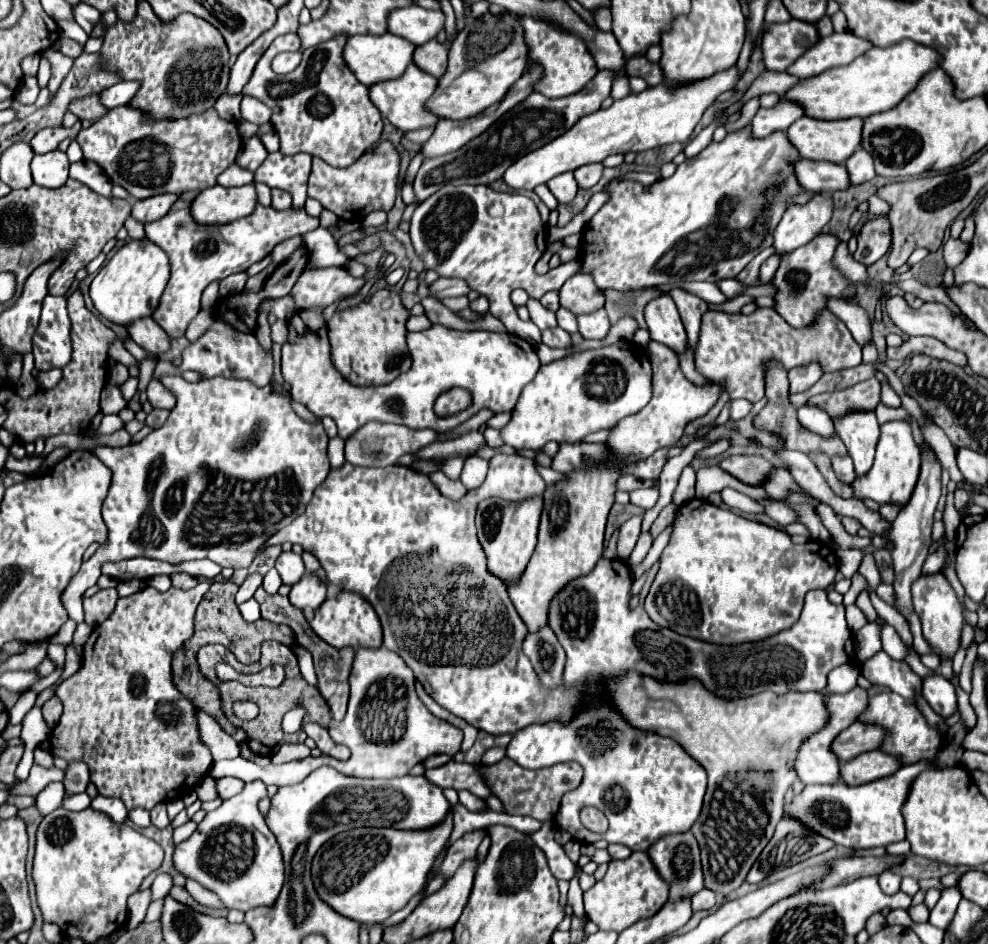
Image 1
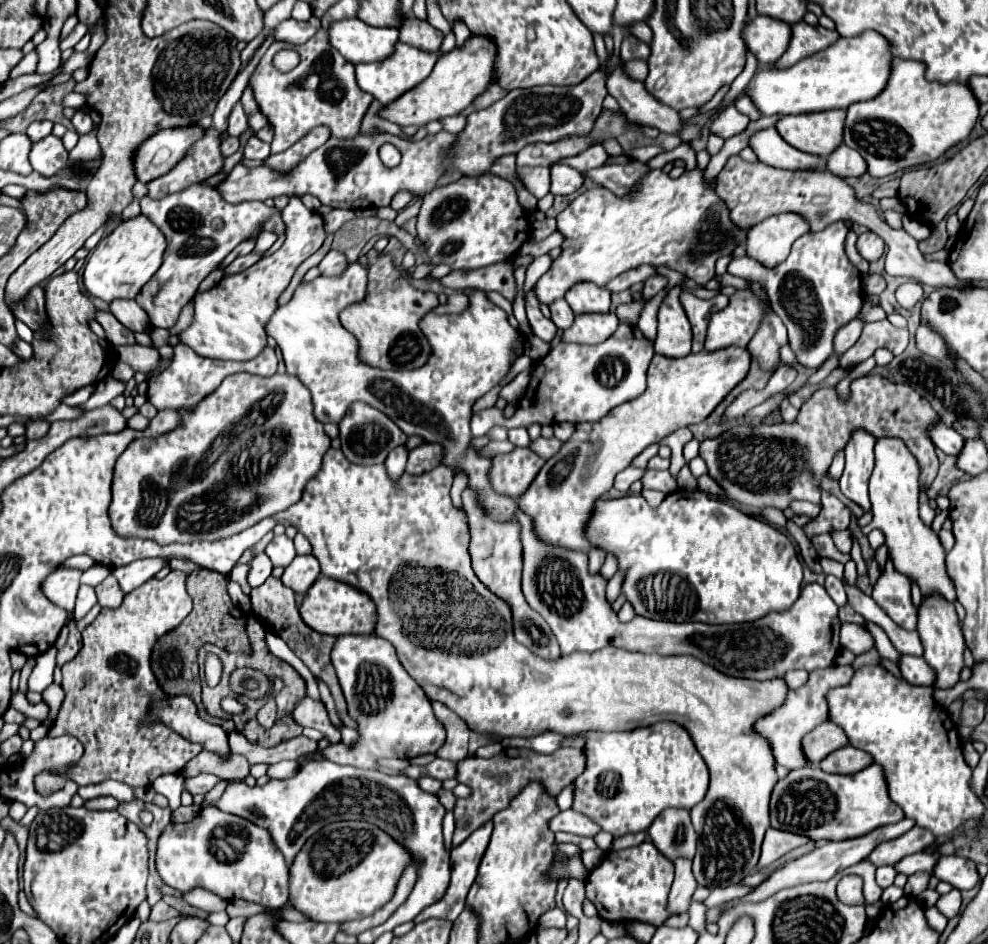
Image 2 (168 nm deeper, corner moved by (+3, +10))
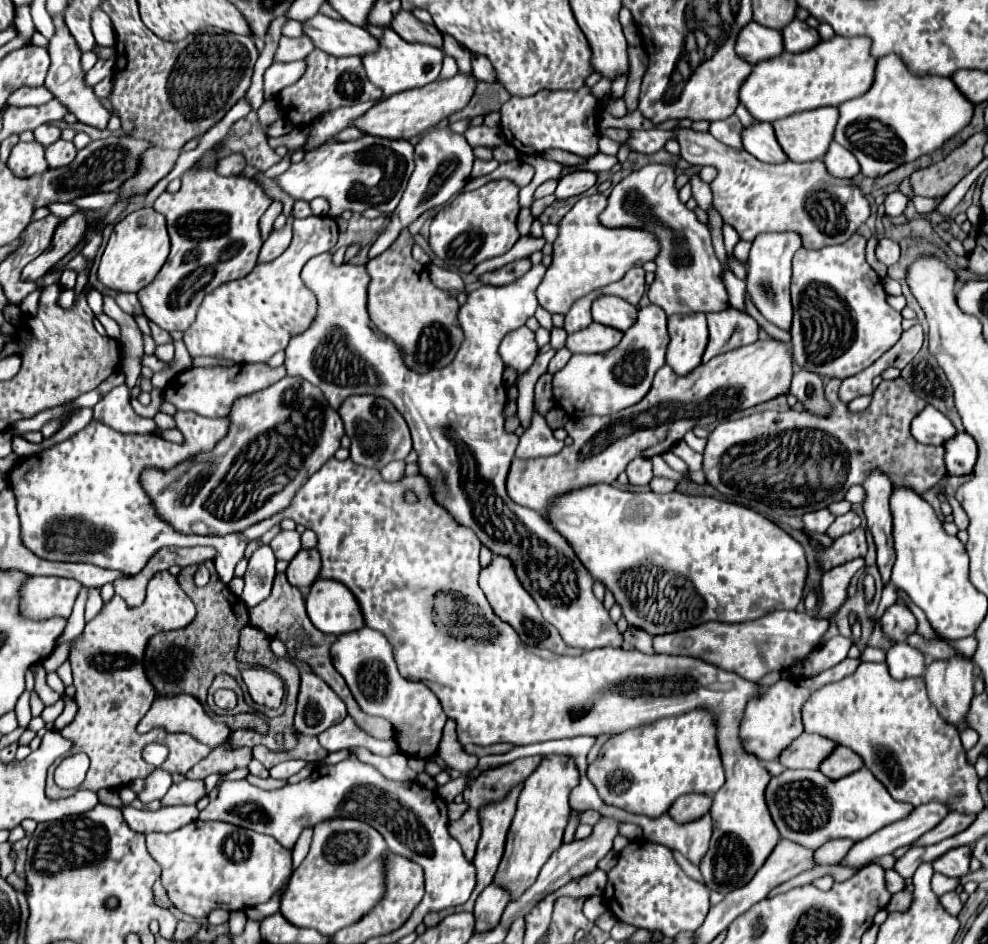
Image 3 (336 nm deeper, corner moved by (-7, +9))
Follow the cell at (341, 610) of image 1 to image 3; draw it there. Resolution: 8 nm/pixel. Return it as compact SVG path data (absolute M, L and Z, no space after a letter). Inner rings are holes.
M317 578L307 594L307 614L323 634L347 634L365 626L359 602L337 580Z

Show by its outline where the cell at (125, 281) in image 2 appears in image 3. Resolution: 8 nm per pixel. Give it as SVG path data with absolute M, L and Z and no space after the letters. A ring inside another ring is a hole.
M153 208L135 210L115 224L101 256L97 278L105 288L111 288L115 292L139 292L143 286L155 280L155 276L163 268L163 262L167 262L169 246L171 244L165 228L165 218Z

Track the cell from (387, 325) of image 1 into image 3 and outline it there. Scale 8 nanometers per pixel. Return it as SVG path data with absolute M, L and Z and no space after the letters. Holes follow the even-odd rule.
M404 229L383 254L367 262L367 272L371 276L367 312L371 324L399 346L407 368L429 372L451 364L461 346L463 332L457 326L457 300L431 284L427 268L413 260L411 244L413 238L409 230Z

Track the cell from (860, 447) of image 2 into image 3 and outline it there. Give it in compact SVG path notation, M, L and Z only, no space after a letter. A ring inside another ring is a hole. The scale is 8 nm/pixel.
M879 468L871 470L863 480L863 510L867 516L867 528L873 534L877 546L877 566L883 582L889 582L891 568L895 562L893 536L891 536L891 512L889 512L889 496L891 496L891 480Z

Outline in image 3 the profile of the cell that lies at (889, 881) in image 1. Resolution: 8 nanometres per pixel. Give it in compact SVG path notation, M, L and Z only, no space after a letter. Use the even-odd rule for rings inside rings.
M887 870L887 872L885 872L885 884L887 884L887 890L889 890L891 894L901 892L901 890L905 888L905 880L903 880L895 870Z

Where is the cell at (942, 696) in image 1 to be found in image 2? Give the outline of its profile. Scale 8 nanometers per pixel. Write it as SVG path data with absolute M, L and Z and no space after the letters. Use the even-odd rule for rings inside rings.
M901 655L899 659L899 671L911 685L929 685L933 687L933 669L925 665L923 657L911 657Z

